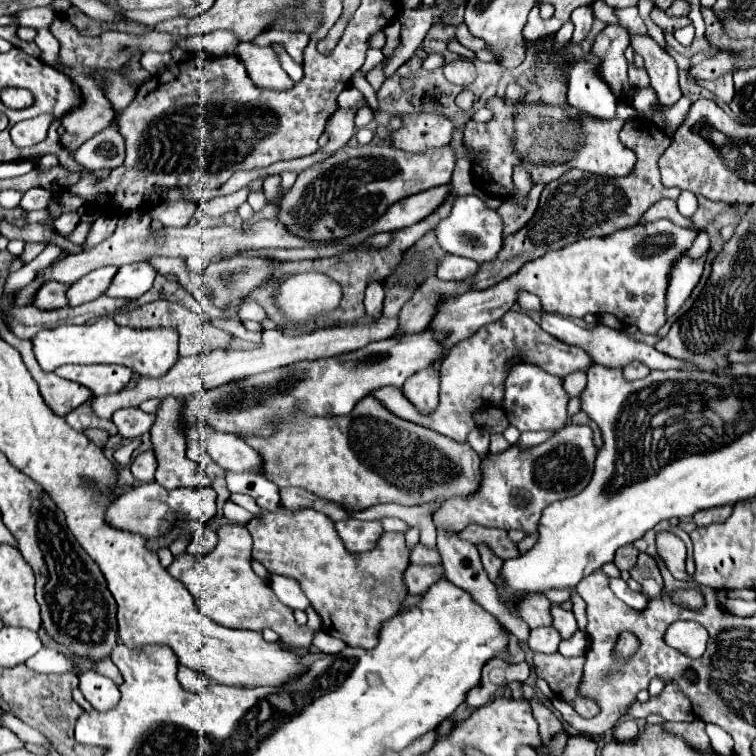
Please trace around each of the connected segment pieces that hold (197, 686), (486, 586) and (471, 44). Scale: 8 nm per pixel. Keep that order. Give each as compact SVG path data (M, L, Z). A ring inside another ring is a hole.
M178 664L178 674L176 674L178 682L190 690L190 692L200 692L204 686L206 686L206 678L202 674L198 674L196 670L190 670L190 668L184 668L182 664Z
M438 530L438 552L442 556L442 566L444 566L444 576L456 584L458 588L464 588L464 592L468 592L472 596L472 600L476 600L476 604L480 604L486 612L492 612L492 616L496 616L500 620L500 624L504 624L504 628L508 628L508 632L512 632L512 636L518 638L518 642L526 642L528 640L528 624L524 624L524 620L520 620L518 616L514 616L506 604L500 600L500 592L498 588L488 580L486 570L482 568L480 562L480 554L476 552L476 546L458 538L456 532L446 532L446 530Z
M462 22L462 24L458 24L456 26L456 40L462 44L462 46L466 46L466 48L470 48L470 50L484 50L486 46L484 46L484 40L476 40L470 32L468 32L468 28L466 28L466 24Z

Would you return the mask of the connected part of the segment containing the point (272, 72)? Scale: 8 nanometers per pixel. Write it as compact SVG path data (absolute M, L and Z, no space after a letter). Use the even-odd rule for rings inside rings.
M242 42L236 48L236 56L240 60L244 60L250 78L258 86L274 90L287 90L295 84L290 76L282 70L280 60L278 60L276 52L272 50L272 46L260 48L260 46L254 46L252 42Z

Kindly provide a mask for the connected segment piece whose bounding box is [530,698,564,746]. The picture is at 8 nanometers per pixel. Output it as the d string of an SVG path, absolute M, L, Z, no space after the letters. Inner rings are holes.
M530 698L530 706L532 706L532 714L540 726L540 738L542 738L542 744L550 744L550 740L564 730L564 726L560 724L560 720L552 714L550 708L546 708L544 704L540 704L536 698Z

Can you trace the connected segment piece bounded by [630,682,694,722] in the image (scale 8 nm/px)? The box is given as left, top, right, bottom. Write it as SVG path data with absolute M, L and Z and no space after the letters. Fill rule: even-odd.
M672 682L664 686L662 694L652 696L646 704L634 702L630 708L630 716L634 718L646 718L652 712L660 714L664 720L694 720L688 696L684 696L684 692L680 692L680 688L676 688L676 684Z

